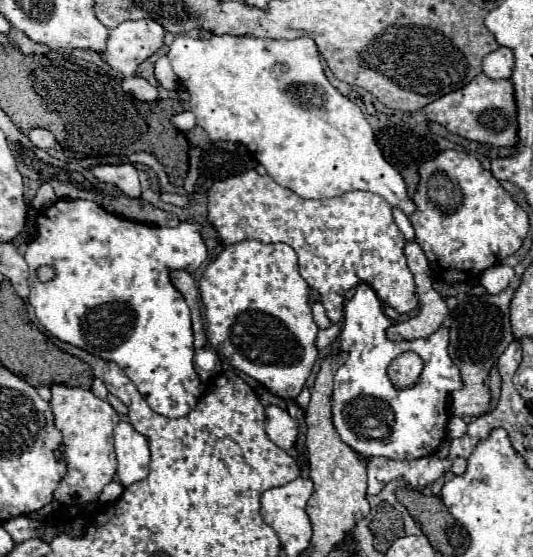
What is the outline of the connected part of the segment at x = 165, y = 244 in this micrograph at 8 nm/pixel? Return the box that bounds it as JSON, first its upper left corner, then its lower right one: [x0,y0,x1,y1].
[25,200,208,418]

